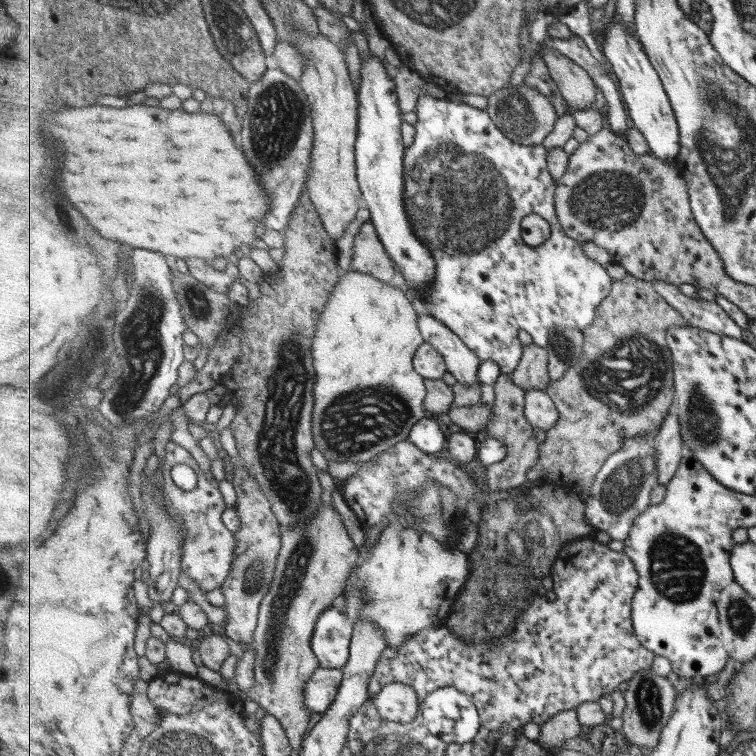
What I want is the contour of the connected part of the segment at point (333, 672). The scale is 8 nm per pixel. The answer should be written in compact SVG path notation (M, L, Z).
M342 669L317 670L307 683L306 708L320 716L325 714L337 699L342 682Z

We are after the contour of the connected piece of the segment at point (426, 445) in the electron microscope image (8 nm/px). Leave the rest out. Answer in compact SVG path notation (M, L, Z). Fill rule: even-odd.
M432 415L423 417L419 423L415 424L411 429L408 440L423 452L432 455L445 454L447 446L445 434L443 434L443 430L439 428L439 424L435 422Z

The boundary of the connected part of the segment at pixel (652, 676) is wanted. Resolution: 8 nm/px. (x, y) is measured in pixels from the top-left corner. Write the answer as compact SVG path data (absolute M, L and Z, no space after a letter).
M643 669L628 682L628 688L623 695L626 707L621 717L623 719L621 731L628 742L650 751L657 748L662 739L663 729L670 723L678 703L679 694L675 686L669 682L667 677L658 676L652 669Z

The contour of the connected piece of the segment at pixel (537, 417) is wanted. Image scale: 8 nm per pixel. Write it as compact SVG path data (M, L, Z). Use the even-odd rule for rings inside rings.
M529 389L525 395L525 414L534 427L549 431L562 418L553 397L548 391Z

